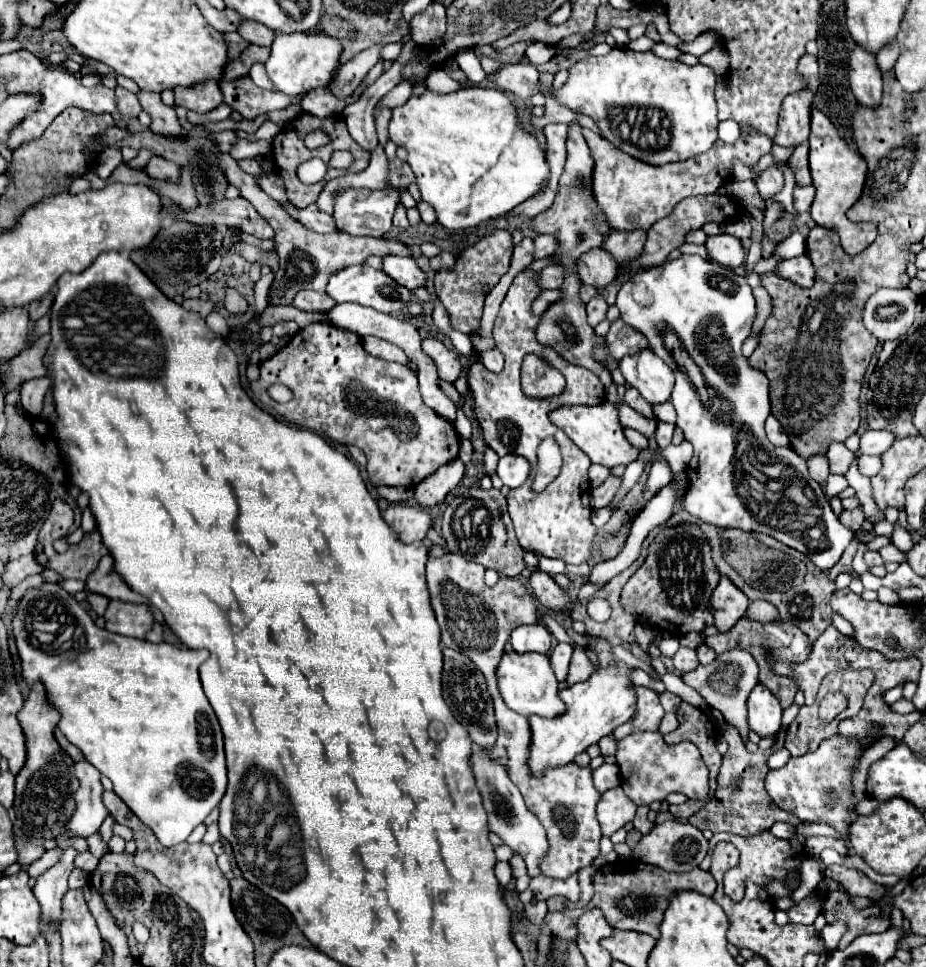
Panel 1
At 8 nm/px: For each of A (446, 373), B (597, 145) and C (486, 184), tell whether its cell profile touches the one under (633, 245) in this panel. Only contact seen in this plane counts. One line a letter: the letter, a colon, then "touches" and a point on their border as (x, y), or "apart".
A: apart
B: touches (629, 231)
C: apart

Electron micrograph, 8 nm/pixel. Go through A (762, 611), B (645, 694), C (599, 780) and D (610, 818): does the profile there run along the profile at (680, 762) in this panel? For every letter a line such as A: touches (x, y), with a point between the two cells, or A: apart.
A: apart
B: touches (637, 731)
C: touches (620, 774)
D: touches (628, 796)

